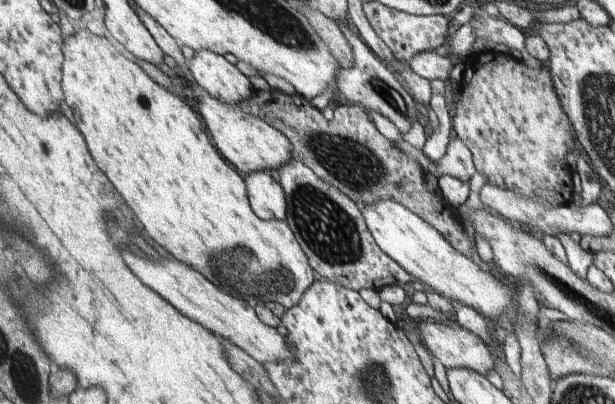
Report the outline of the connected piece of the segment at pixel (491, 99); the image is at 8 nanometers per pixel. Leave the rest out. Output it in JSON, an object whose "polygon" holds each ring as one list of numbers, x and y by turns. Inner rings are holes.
{"polygon":[[495,50,470,55,458,84,458,98,451,121,453,135,468,147,475,170,484,176,486,183,550,207,572,202,572,170,566,163,566,154,574,149,575,134,559,103,548,63,542,63,537,69,530,68,510,53]]}

